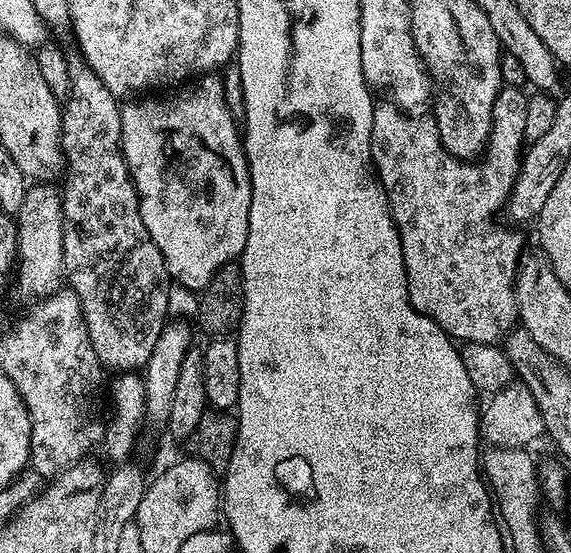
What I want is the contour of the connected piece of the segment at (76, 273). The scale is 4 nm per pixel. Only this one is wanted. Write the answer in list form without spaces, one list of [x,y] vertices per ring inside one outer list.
[[[75,53],[67,60],[69,73],[69,85],[71,92],[66,102],[62,104],[63,132],[61,133],[61,145],[63,146],[63,162],[65,164],[65,178],[62,180],[61,194],[63,197],[63,274],[70,290],[75,292],[75,296],[81,301],[83,310],[83,320],[89,329],[89,337],[93,349],[97,353],[99,362],[104,368],[115,373],[135,373],[147,366],[149,353],[153,353],[153,345],[157,345],[157,337],[161,337],[163,324],[168,322],[167,306],[171,303],[171,287],[167,266],[153,241],[149,237],[149,229],[145,229],[145,221],[141,221],[139,212],[139,194],[135,188],[135,182],[131,180],[131,171],[127,167],[127,162],[123,156],[123,146],[121,145],[121,103],[117,96],[108,89],[93,73],[93,69],[86,63],[83,56]]]

